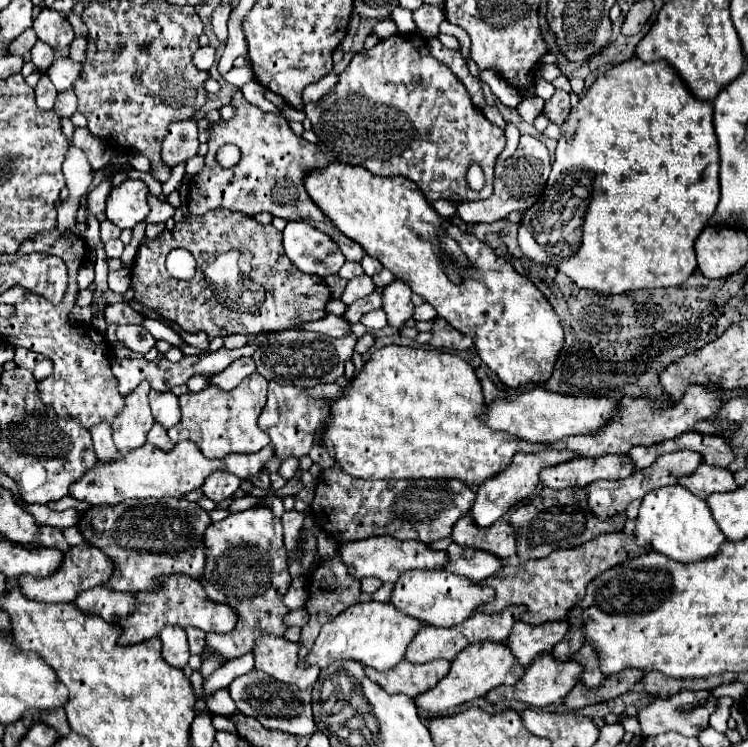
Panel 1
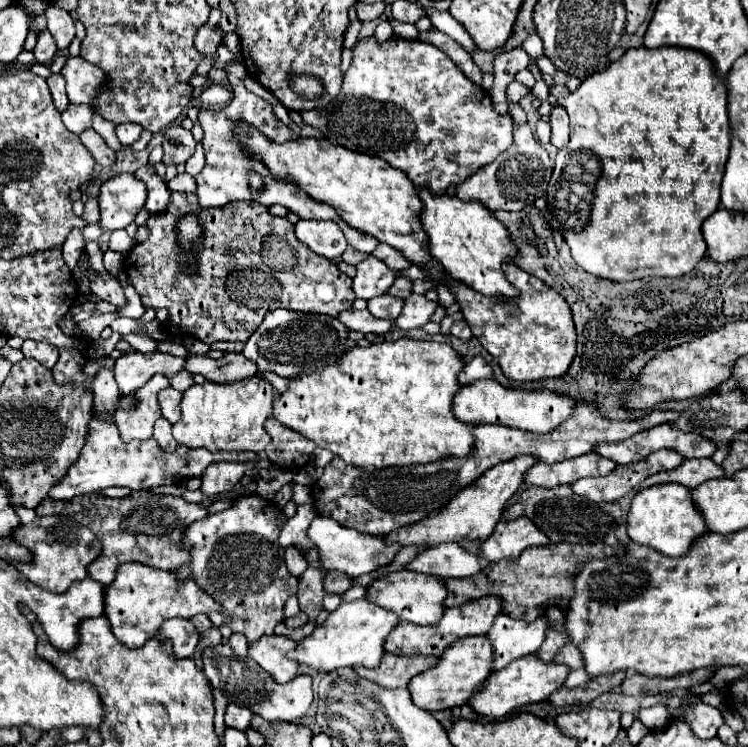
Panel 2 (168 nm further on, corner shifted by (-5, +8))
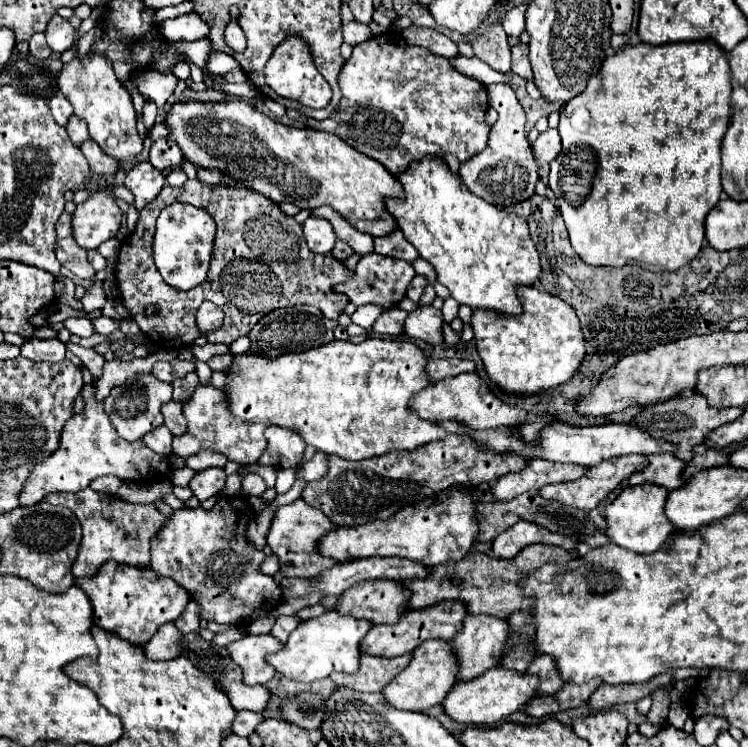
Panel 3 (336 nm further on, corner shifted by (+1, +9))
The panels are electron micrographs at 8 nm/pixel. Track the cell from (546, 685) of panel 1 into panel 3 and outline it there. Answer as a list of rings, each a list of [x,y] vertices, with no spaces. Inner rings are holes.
[[[490,668],[474,680],[458,682],[456,686],[452,686],[442,706],[444,706],[444,712],[454,722],[474,724],[474,726],[492,726],[500,722],[502,718],[506,718],[508,714],[522,710],[524,704],[528,704],[528,700],[536,694],[536,684],[540,684],[536,676],[510,672],[506,668]]]

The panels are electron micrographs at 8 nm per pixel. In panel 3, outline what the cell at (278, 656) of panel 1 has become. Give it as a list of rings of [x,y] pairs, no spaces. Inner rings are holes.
[[[270,634],[264,636],[244,636],[238,642],[226,646],[232,662],[242,668],[244,684],[266,684],[272,680],[276,670],[266,664],[266,654],[278,652],[284,644]]]

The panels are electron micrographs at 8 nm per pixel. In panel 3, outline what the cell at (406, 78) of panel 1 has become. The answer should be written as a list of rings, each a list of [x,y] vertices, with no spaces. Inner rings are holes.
[[[382,34],[356,44],[352,56],[346,60],[342,72],[338,74],[338,82],[340,90],[344,92],[344,98],[336,116],[318,122],[314,118],[302,116],[296,110],[288,110],[286,114],[296,122],[304,122],[308,128],[338,134],[358,152],[378,160],[394,176],[404,172],[410,162],[420,160],[426,154],[444,156],[446,152],[452,152],[454,156],[458,156],[460,162],[464,162],[482,152],[488,142],[490,126],[484,120],[484,114],[488,110],[486,86],[474,78],[456,72],[446,58],[432,56],[432,52],[424,52],[424,48],[406,44],[400,34]],[[348,98],[356,98],[356,104],[350,106]],[[360,120],[364,124],[360,124]]]

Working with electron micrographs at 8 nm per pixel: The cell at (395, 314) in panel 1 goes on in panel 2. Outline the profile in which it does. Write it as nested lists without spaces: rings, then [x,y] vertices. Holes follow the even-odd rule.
[[[412,293],[408,299],[404,299],[404,307],[402,307],[402,313],[396,319],[396,325],[404,331],[418,329],[418,327],[422,327],[424,323],[430,321],[436,307],[438,305],[434,301],[428,301],[424,295]]]

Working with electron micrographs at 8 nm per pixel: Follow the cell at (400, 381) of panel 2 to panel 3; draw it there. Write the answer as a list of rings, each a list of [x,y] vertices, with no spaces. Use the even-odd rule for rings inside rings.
[[[366,338],[362,344],[334,340],[324,346],[316,346],[304,352],[288,352],[276,358],[258,356],[252,352],[234,354],[232,364],[224,370],[228,376],[224,386],[226,406],[234,416],[248,424],[266,422],[290,428],[316,450],[340,456],[344,460],[366,460],[382,456],[394,448],[412,450],[420,444],[448,436],[438,424],[420,420],[412,410],[406,408],[408,398],[430,384],[424,376],[424,364],[426,356],[414,342],[386,338]]]

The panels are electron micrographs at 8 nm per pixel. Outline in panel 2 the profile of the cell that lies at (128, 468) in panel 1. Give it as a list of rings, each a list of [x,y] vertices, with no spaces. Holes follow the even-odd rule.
[[[92,417],[90,419],[90,437],[86,439],[86,445],[78,457],[78,461],[68,469],[66,477],[62,483],[54,485],[50,491],[52,499],[62,499],[68,501],[76,495],[84,493],[94,493],[106,487],[128,487],[130,491],[140,491],[140,489],[154,489],[160,485],[170,485],[170,483],[184,483],[184,479],[190,477],[202,477],[208,465],[216,461],[232,461],[232,463],[248,463],[254,461],[256,455],[248,451],[208,451],[208,449],[190,449],[186,445],[178,445],[174,453],[164,451],[154,437],[144,439],[144,441],[122,441],[118,435],[118,429],[110,419],[102,421]]]

